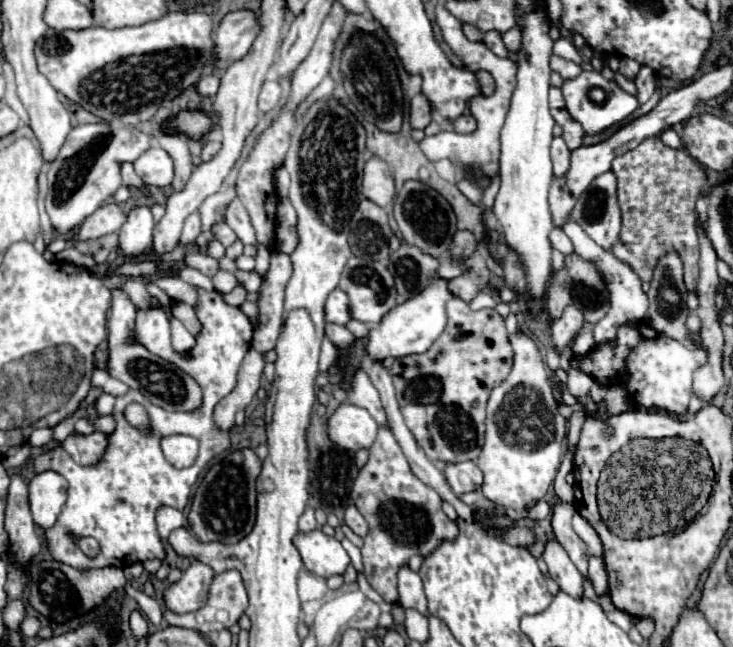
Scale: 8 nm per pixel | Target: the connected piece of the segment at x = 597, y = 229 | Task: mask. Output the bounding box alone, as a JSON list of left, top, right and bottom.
[571,172,621,250]

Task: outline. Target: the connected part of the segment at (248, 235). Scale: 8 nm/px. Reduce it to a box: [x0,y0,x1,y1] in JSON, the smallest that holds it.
[225,198,257,246]

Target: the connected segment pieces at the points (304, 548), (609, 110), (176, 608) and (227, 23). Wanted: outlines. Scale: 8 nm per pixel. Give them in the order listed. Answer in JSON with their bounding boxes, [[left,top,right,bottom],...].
[[295,530,351,578],[563,70,639,136],[165,560,215,614],[213,10,257,62]]

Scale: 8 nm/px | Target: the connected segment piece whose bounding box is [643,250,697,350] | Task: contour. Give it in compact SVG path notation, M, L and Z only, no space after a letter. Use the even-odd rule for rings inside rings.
M675 250L663 254L657 260L655 270L653 270L651 290L647 292L647 296L649 296L649 312L645 314L643 320L653 330L657 330L657 332L661 332L661 334L665 334L665 336L681 342L683 346L687 346L691 350L697 348L693 336L685 330L685 318L689 316L689 306L685 302L687 300L687 288L685 288L685 282L683 282L683 264L681 264L681 258L679 258L679 254Z

